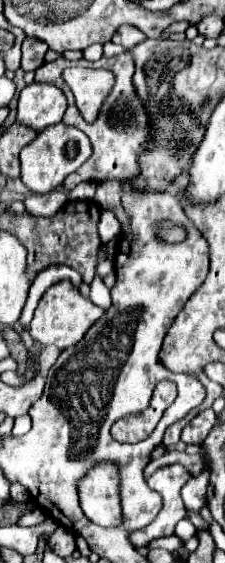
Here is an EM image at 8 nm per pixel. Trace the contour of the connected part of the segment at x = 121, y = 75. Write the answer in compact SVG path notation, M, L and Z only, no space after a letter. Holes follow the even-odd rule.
M124 50L122 54L114 56L114 58L100 58L98 62L68 62L64 60L62 56L56 58L54 62L48 62L48 64L42 64L38 70L36 70L36 78L34 82L48 82L48 84L54 84L58 86L66 98L68 98L68 110L64 114L64 124L66 126L74 126L78 130L82 130L88 138L90 138L90 144L94 148L92 156L74 172L70 174L66 180L64 180L64 188L72 190L74 186L78 186L80 182L84 180L94 180L94 182L102 182L102 180L126 180L126 178L132 178L138 174L138 164L136 164L136 158L138 154L146 148L146 144L150 142L152 134L150 134L150 128L148 128L148 116L134 92L134 86L132 86L132 52L130 50ZM68 66L92 66L92 68L106 68L110 72L114 72L116 76L116 84L114 84L114 90L112 94L108 96L106 100L106 106L102 108L98 120L94 124L88 124L76 104L74 104L74 96L70 96L70 90L68 86L64 84L62 80L62 70L68 68Z

